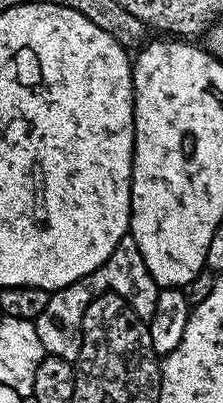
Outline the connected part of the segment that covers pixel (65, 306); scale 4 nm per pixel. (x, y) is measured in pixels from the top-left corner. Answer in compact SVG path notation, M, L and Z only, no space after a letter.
M125 236L114 248L114 252L94 272L82 276L74 284L61 290L51 291L46 308L42 308L42 316L36 318L38 340L42 340L45 355L61 358L75 363L82 340L82 320L88 305L103 294L117 294L132 303L132 310L145 320L154 316L154 304L158 304L161 287L157 286L154 276L150 276L150 268L146 268L146 260L142 260L142 252L138 252L138 244L131 236Z

